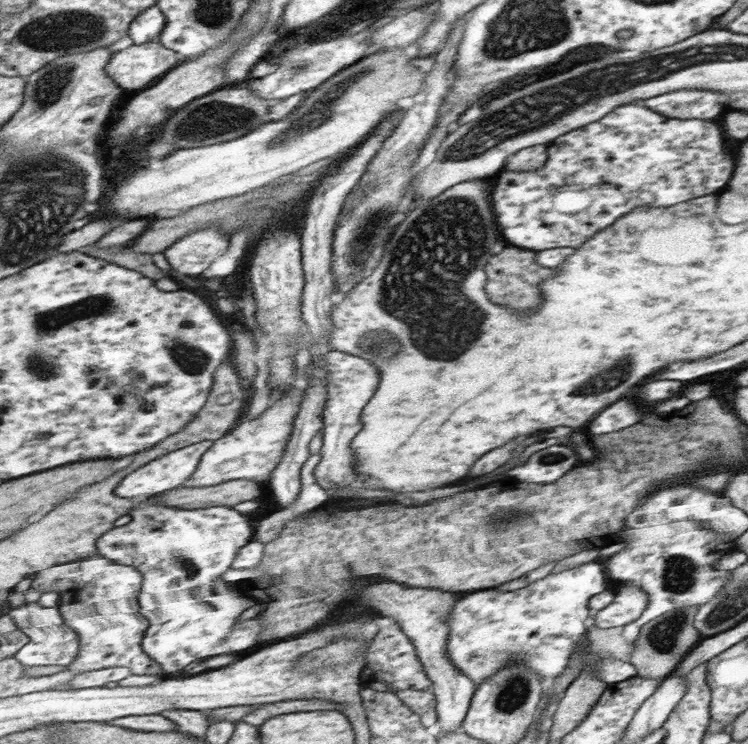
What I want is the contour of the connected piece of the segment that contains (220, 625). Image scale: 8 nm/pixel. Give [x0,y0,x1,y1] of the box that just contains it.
[100,502,264,672]

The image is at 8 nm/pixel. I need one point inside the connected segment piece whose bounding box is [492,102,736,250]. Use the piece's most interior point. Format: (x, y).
(635, 157)

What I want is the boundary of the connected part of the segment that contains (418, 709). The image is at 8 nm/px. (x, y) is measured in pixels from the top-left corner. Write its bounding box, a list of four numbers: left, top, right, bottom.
[394,688,439,727]

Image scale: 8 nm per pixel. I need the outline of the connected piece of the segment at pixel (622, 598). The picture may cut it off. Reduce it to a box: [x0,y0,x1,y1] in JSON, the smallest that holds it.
[595,584,648,629]

